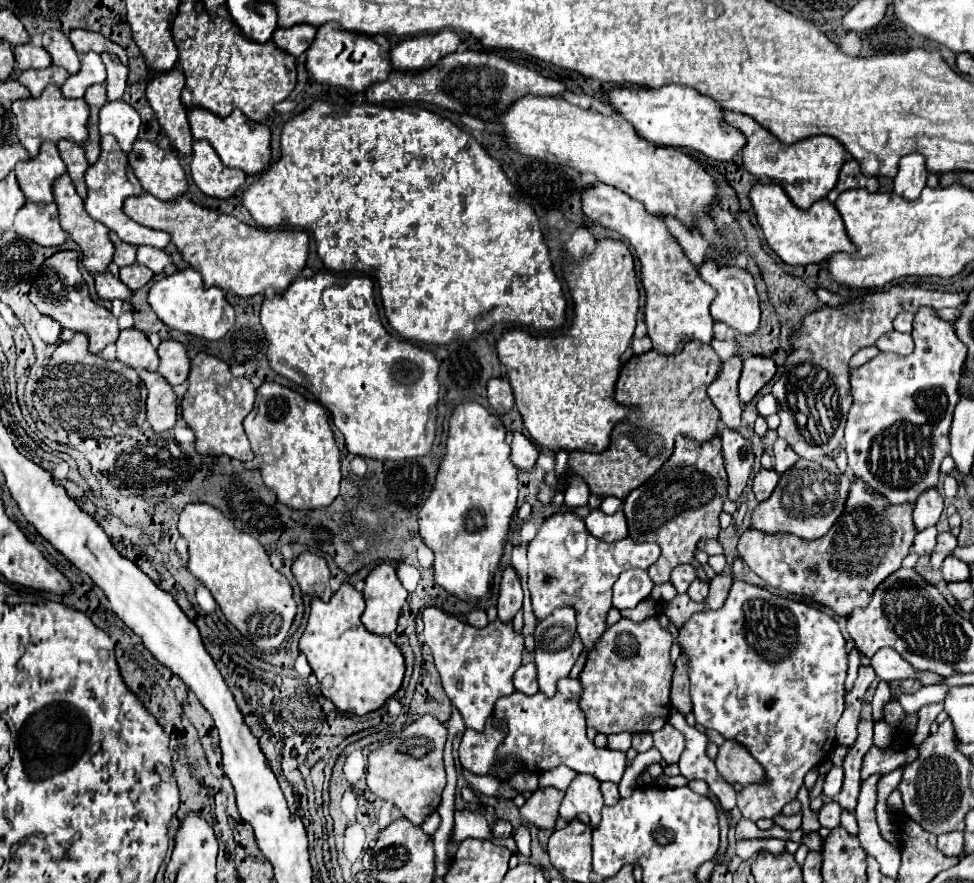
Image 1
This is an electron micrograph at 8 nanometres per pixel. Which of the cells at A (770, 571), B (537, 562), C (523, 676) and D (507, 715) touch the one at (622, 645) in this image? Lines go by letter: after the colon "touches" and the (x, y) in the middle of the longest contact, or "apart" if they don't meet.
A: apart
B: touches (598, 639)
C: apart
D: touches (578, 703)

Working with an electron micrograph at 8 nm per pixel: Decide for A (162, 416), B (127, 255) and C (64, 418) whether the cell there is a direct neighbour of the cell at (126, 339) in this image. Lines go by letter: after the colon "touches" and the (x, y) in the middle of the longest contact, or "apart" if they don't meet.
A: touches (148, 370)
B: apart
C: touches (127, 365)

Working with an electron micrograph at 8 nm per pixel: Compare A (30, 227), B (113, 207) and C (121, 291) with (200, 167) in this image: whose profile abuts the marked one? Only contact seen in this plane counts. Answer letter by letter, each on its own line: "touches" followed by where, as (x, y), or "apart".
A: apart
B: apart
C: apart

